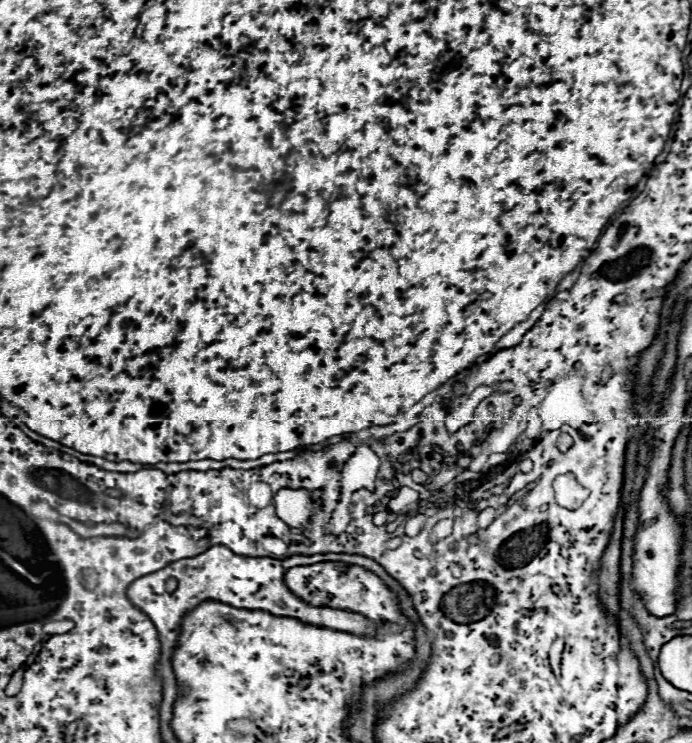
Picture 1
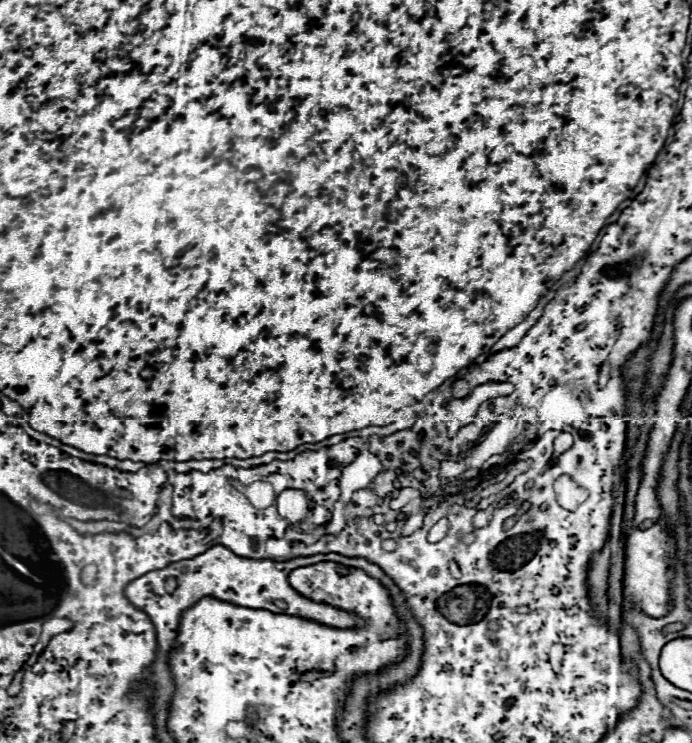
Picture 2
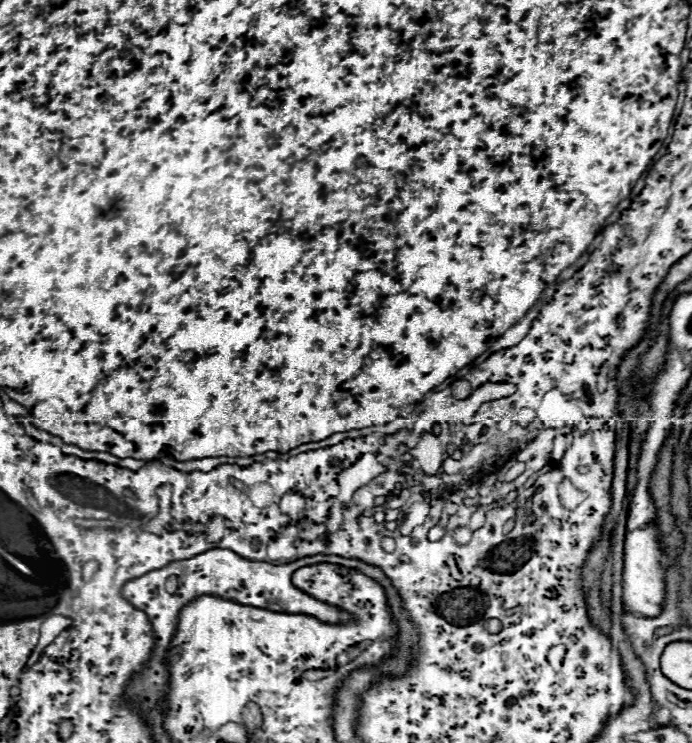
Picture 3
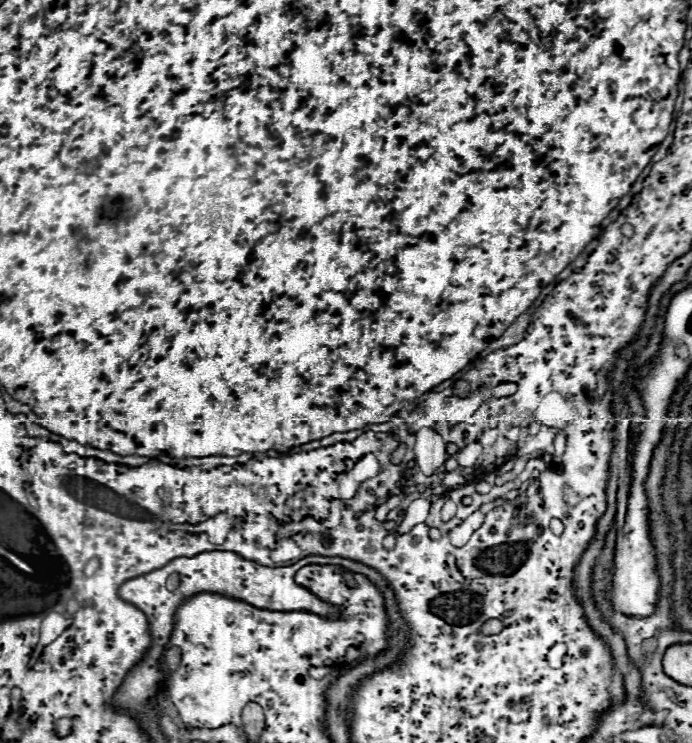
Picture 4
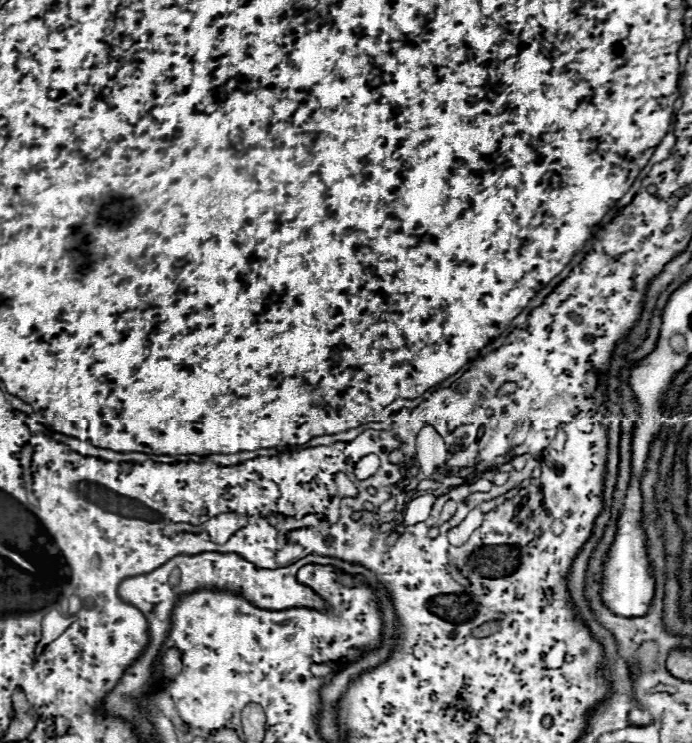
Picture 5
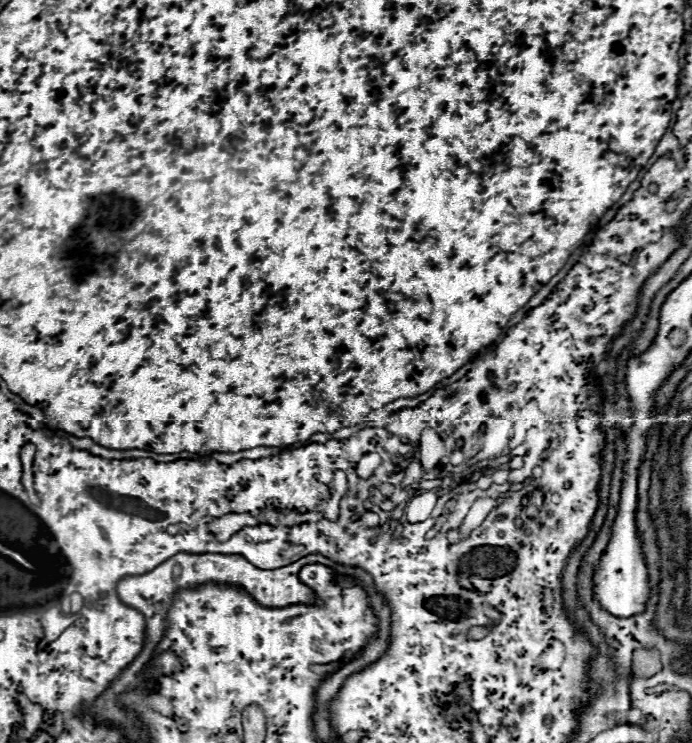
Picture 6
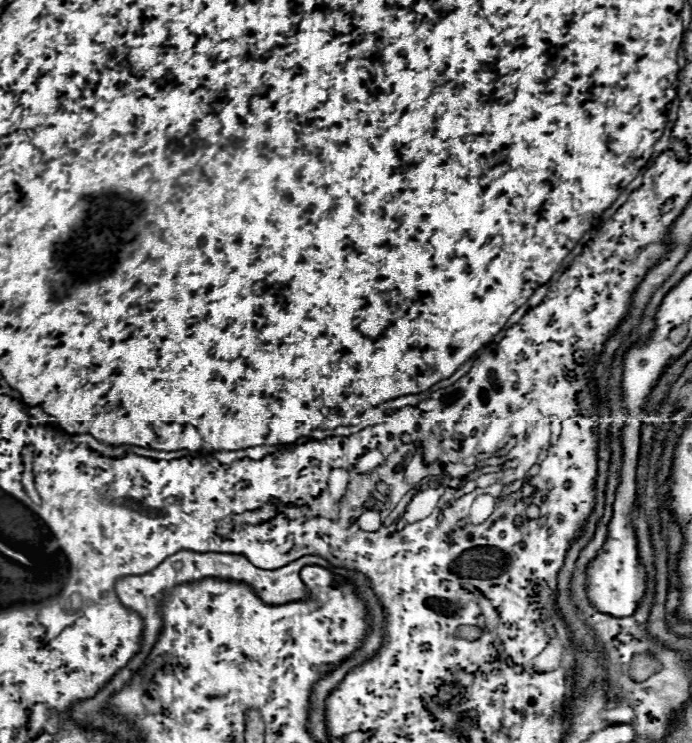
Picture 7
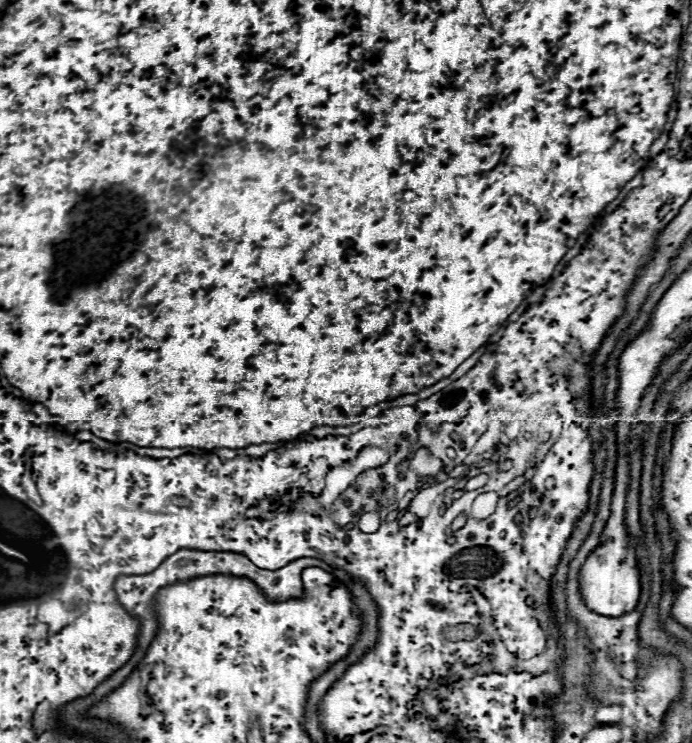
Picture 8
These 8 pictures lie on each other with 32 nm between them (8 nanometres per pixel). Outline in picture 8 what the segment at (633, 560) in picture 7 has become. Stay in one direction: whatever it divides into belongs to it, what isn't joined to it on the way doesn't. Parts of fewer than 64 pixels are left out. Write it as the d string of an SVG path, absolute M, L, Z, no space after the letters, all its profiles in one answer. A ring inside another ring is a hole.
M618 484L616 496L610 504L610 518L606 520L604 532L602 532L602 542L600 546L584 560L578 572L580 580L580 592L584 604L602 616L622 616L630 612L640 598L640 574L634 568L634 554L632 554L632 544L628 540L626 528L624 528L624 494L626 494L628 484Z

